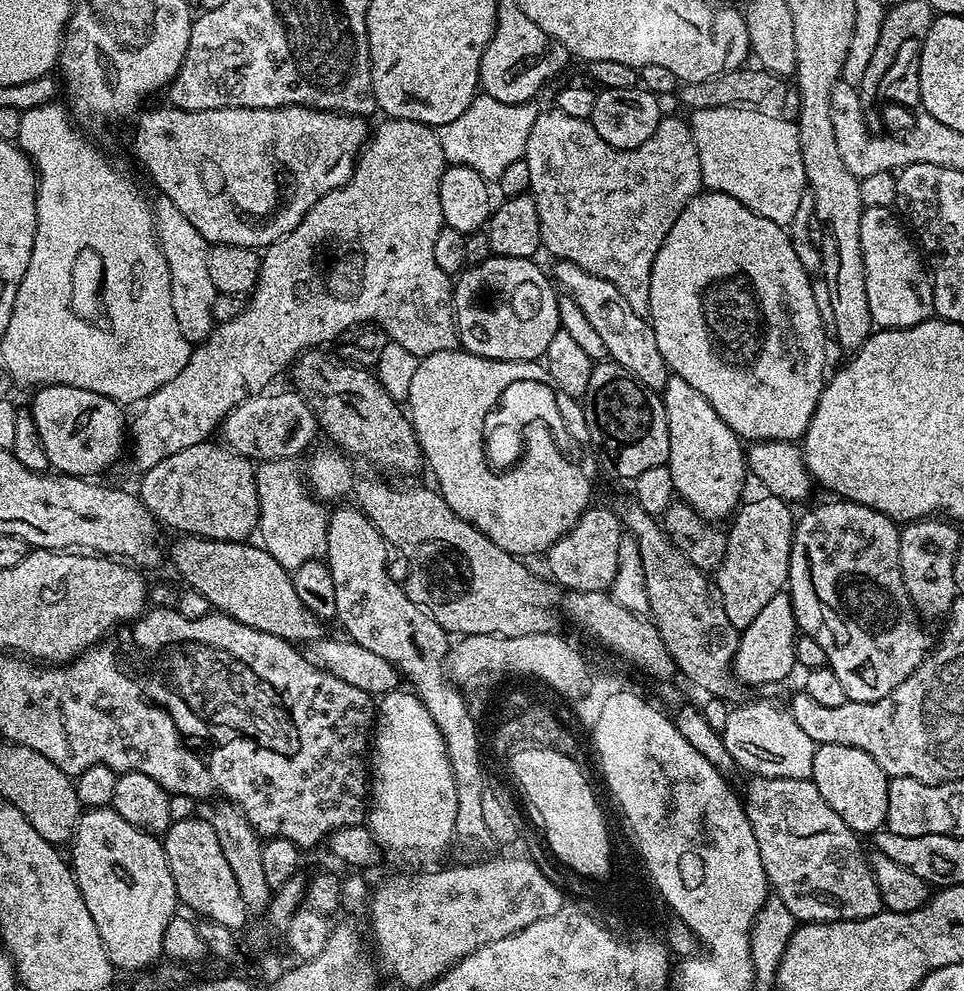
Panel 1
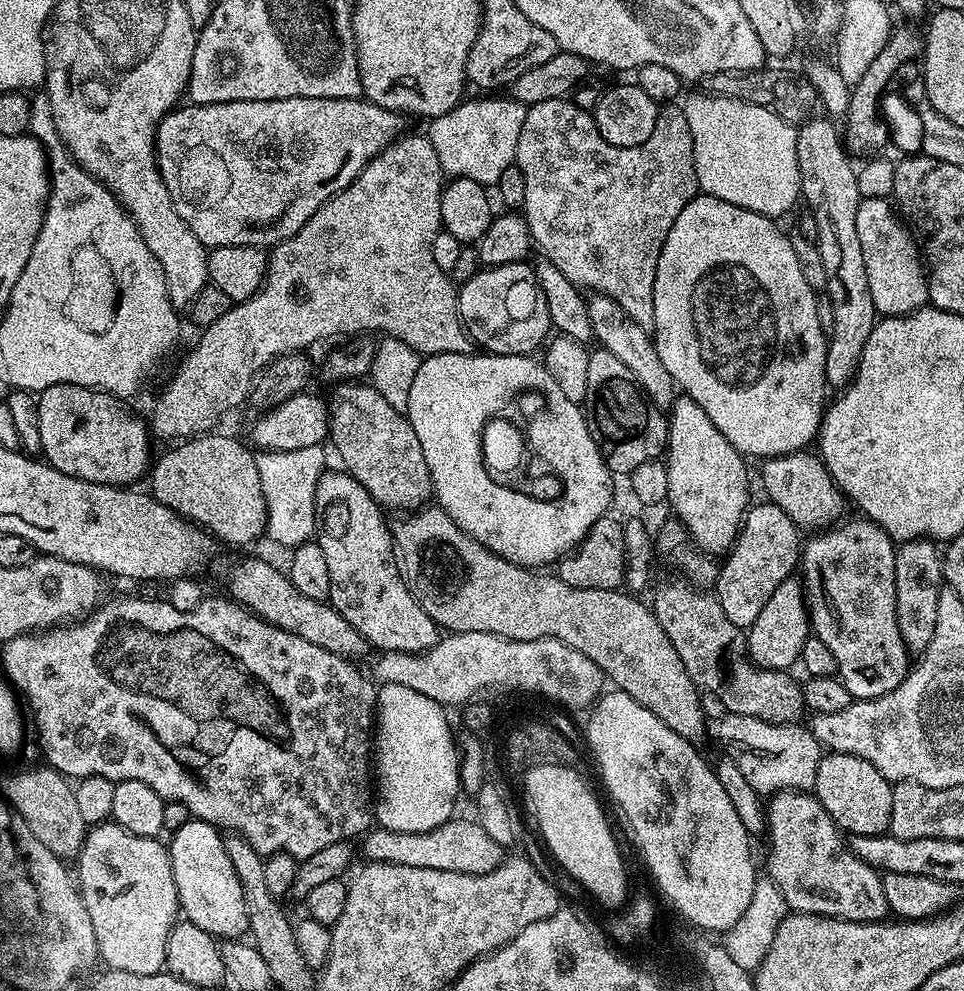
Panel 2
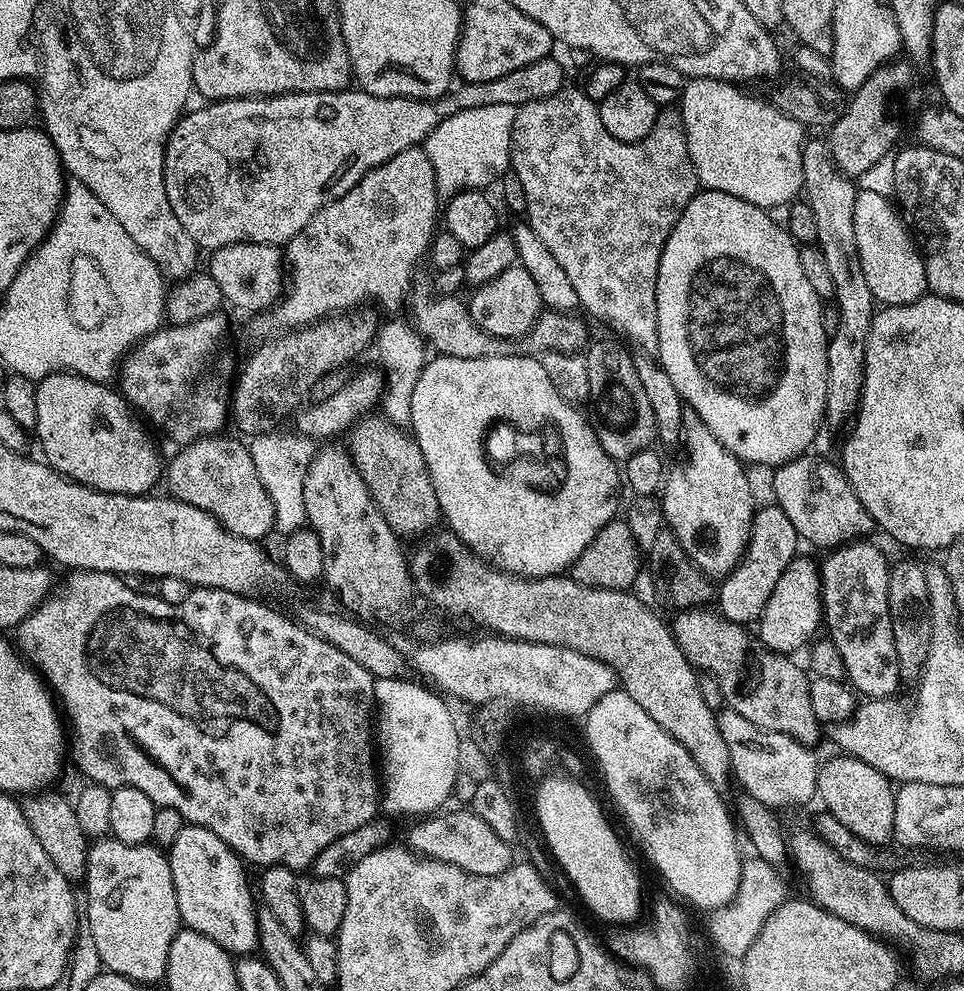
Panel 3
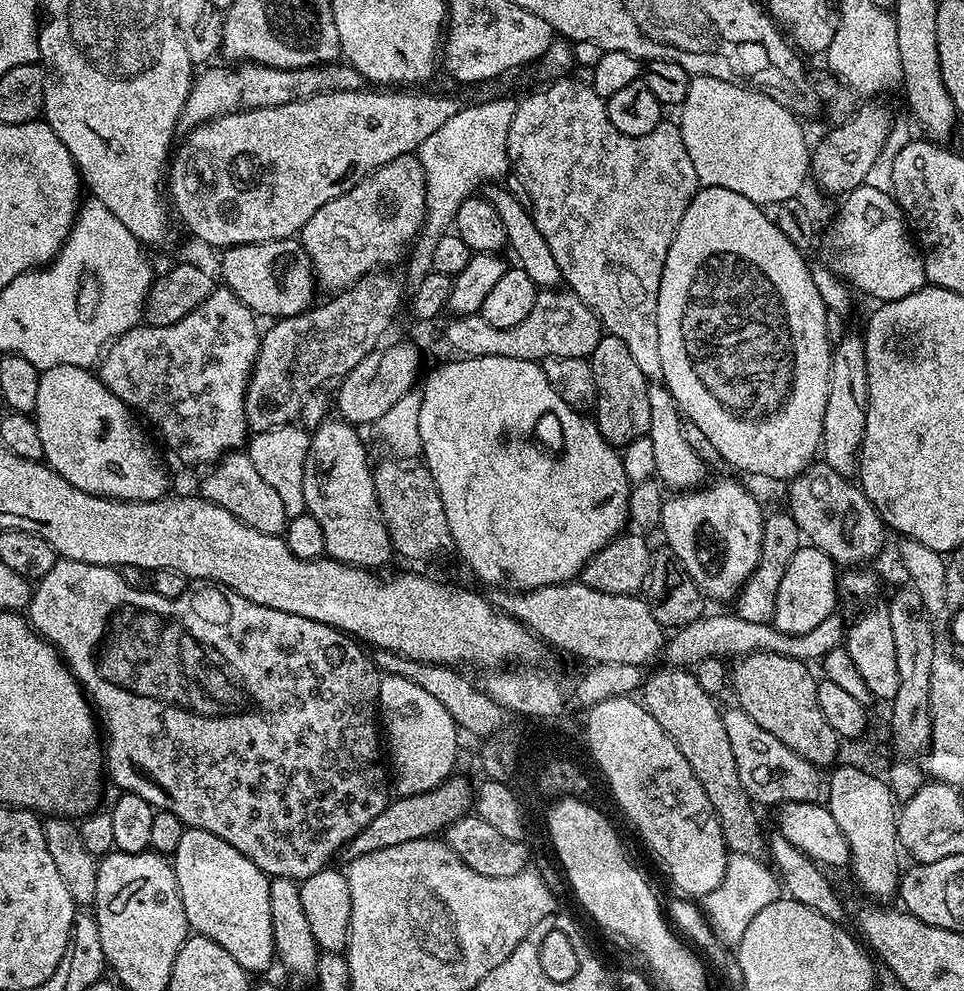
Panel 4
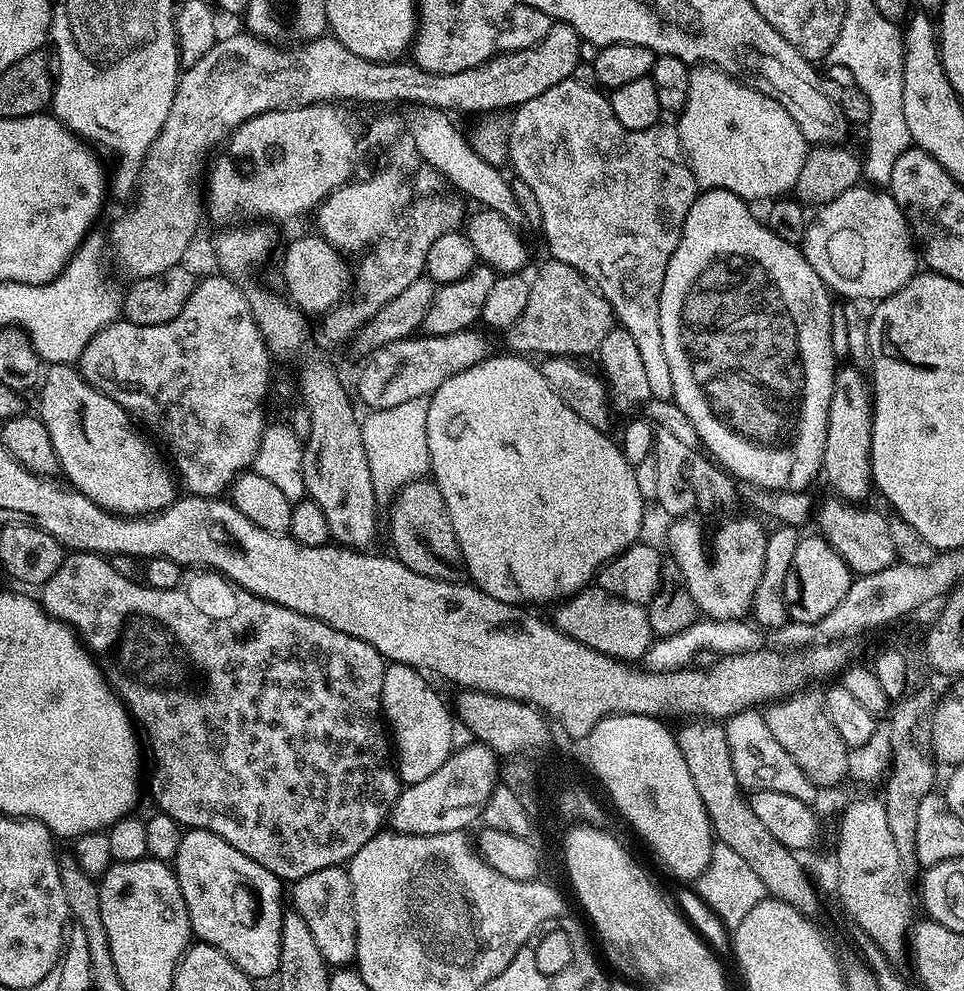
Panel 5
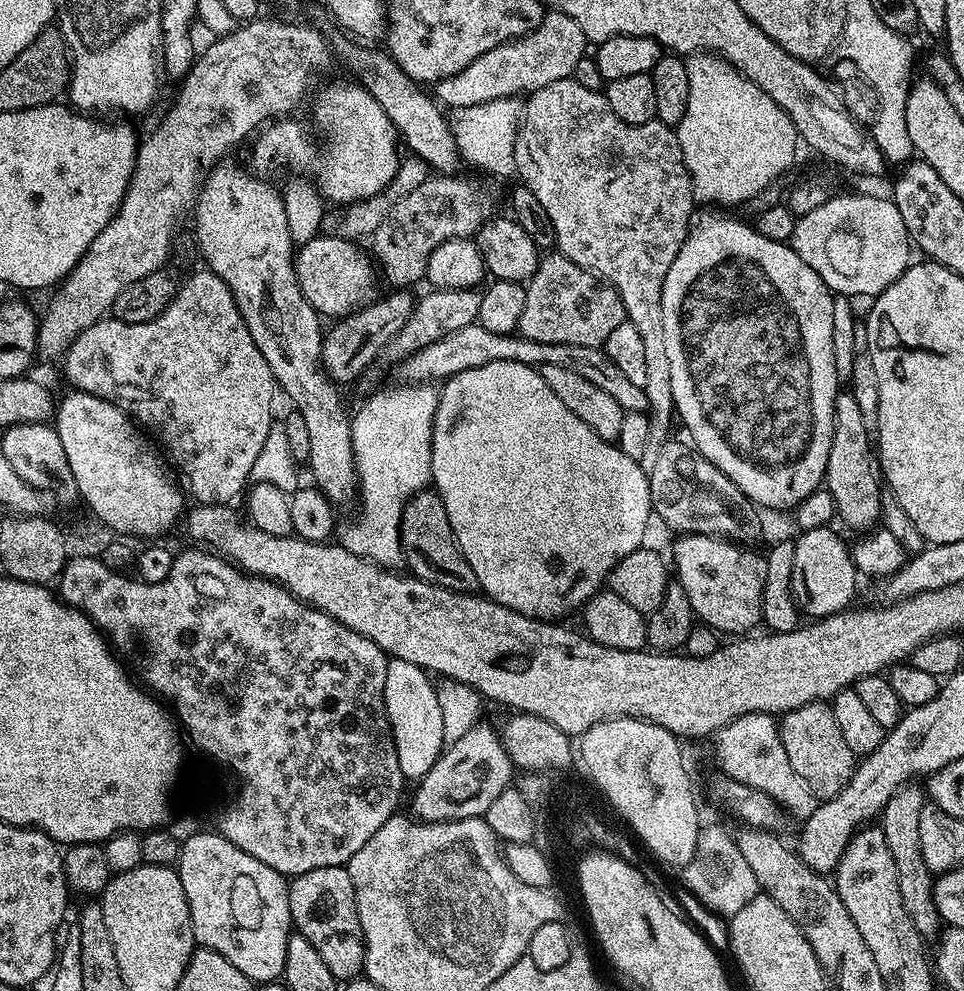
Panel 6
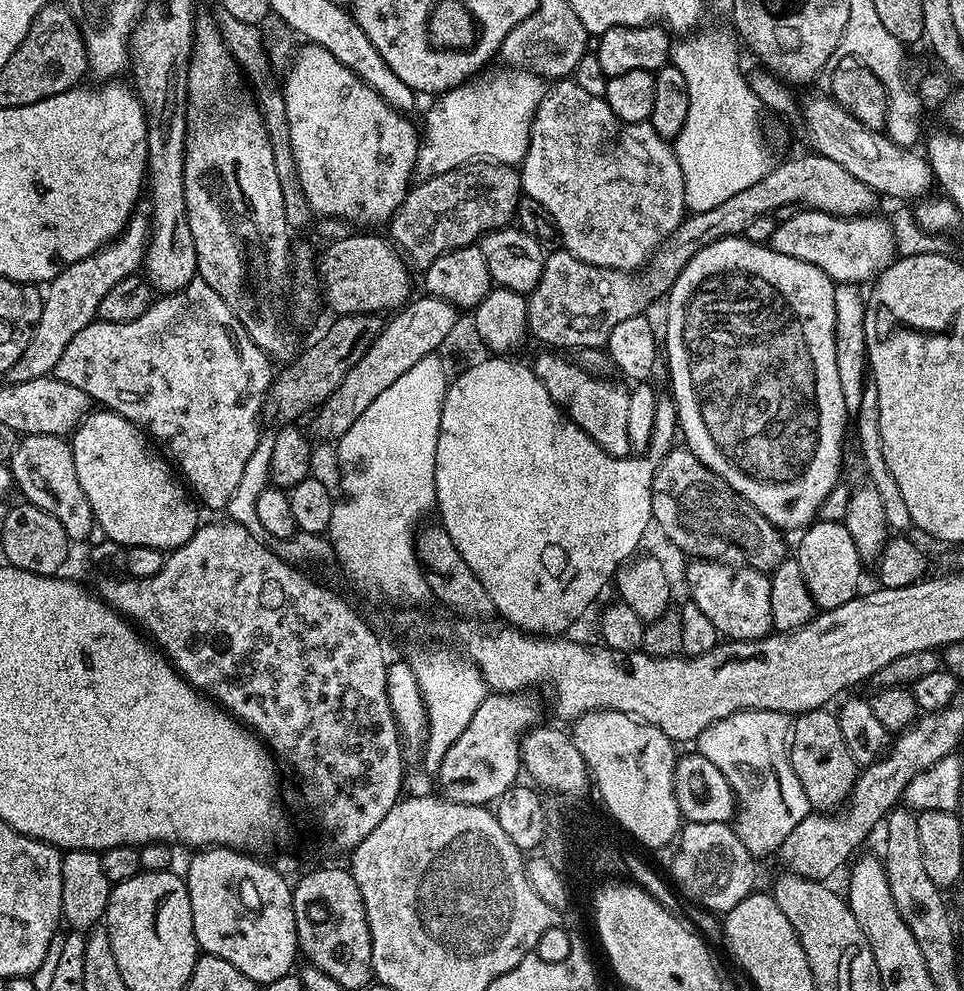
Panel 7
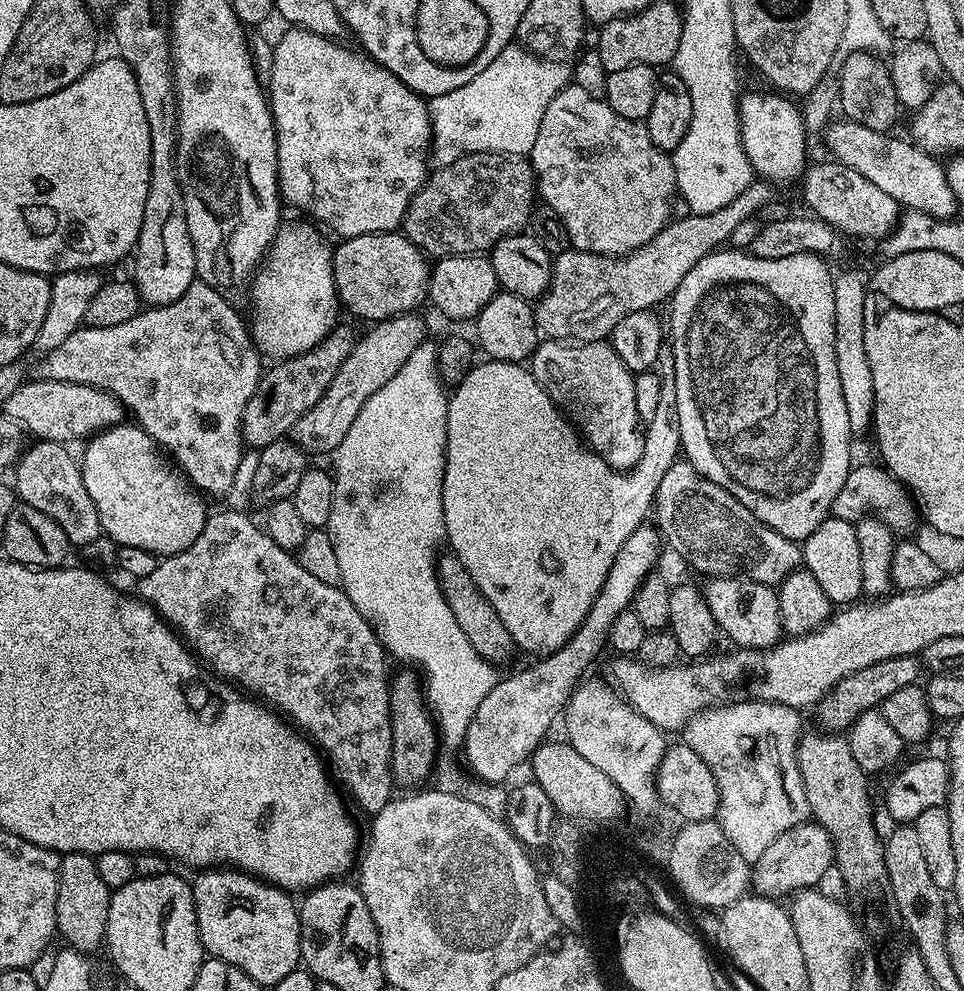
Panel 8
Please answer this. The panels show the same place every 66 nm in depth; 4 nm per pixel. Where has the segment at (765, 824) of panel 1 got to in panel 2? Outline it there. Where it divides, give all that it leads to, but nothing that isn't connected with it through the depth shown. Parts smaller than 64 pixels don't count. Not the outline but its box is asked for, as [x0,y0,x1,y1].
[766,790,889,924]

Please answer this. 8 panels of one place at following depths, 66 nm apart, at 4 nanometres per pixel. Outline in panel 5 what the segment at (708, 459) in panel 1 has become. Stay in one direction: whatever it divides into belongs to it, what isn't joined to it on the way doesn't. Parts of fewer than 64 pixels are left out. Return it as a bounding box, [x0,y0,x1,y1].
[668,516,768,620]

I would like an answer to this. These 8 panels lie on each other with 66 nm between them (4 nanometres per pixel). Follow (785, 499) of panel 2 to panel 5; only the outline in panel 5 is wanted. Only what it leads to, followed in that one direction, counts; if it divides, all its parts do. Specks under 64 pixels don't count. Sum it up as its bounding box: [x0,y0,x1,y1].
[814,498,897,577]

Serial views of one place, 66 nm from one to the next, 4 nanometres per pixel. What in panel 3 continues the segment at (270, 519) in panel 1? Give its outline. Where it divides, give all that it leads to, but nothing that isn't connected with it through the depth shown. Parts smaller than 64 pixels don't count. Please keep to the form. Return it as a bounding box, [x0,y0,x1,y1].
[248,430,318,534]

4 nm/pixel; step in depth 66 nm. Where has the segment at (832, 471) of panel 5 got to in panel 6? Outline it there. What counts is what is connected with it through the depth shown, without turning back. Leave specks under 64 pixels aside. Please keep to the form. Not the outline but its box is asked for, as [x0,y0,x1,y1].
[824,390,882,530]

